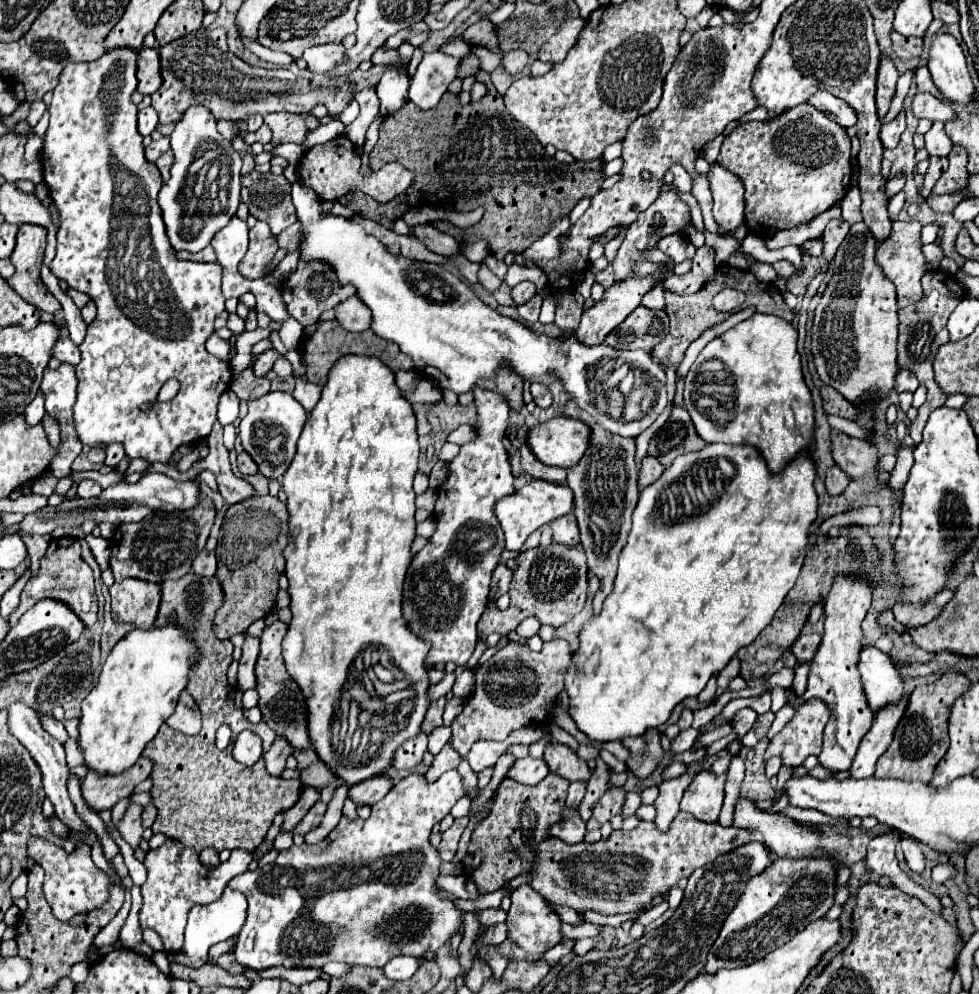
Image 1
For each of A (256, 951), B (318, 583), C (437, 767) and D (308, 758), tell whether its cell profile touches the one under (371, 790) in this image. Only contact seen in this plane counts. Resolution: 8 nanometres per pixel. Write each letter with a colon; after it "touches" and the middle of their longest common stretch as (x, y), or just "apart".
A: touches (382, 797)
B: touches (369, 777)
C: apart
D: apart

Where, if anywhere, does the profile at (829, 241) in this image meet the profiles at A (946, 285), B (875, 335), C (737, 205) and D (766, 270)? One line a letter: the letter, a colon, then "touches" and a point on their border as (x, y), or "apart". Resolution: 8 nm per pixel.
A: apart
B: touches (840, 243)
C: apart
D: apart

